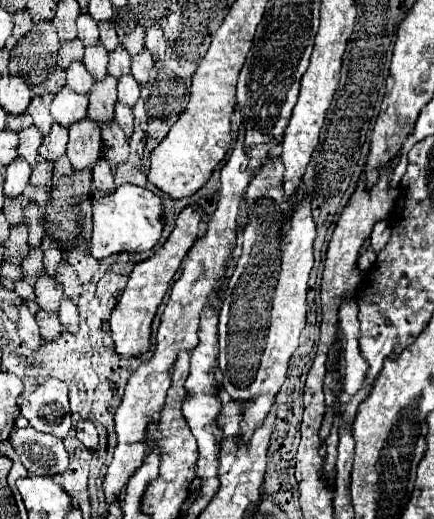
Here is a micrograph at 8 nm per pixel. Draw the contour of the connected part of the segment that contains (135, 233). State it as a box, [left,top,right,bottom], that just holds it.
[90,185,162,259]

